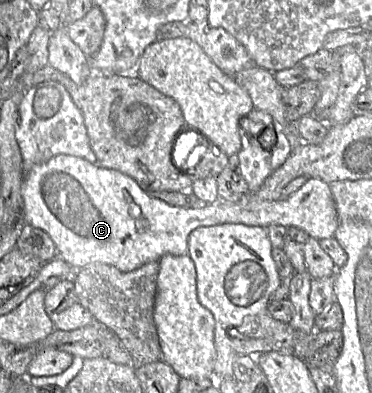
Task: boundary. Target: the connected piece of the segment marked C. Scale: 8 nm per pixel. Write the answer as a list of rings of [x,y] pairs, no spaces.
[[[60,154],[45,163],[34,166],[24,178],[22,186],[26,224],[44,230],[53,240],[58,256],[74,269],[82,269],[93,263],[112,265],[122,272],[130,272],[142,265],[159,261],[166,254],[185,255],[188,237],[198,227],[224,223],[248,226],[270,225],[297,227],[317,240],[333,238],[339,219],[329,184],[315,178],[307,182],[285,200],[276,201],[217,201],[198,207],[171,206],[152,196],[133,178],[117,170],[101,167],[80,157]]]

